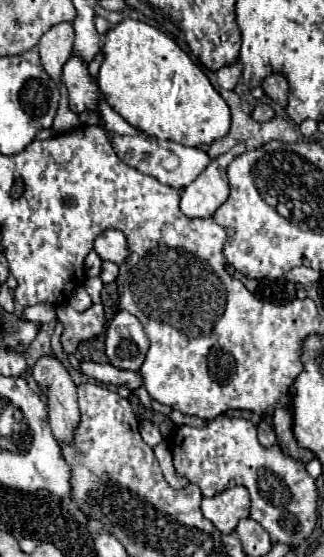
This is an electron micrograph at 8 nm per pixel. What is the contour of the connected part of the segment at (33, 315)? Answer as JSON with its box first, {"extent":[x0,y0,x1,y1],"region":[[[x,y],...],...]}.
{"extent":[23,303,56,323],"region":[[[38,303],[38,305],[27,307],[23,312],[24,319],[28,321],[40,321],[40,323],[48,323],[56,317],[56,307],[52,303]]]}

